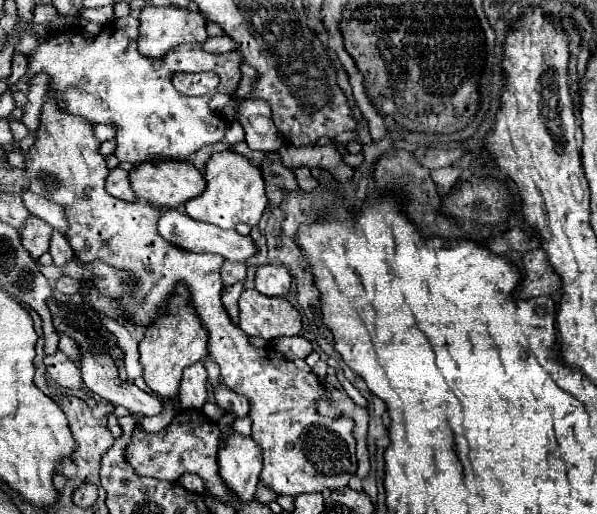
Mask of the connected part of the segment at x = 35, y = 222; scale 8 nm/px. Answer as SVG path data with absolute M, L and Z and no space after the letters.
M31 215L31 221L27 221L25 229L21 231L21 243L35 259L39 259L43 253L47 253L49 239L51 239L51 229L53 227L49 223Z

